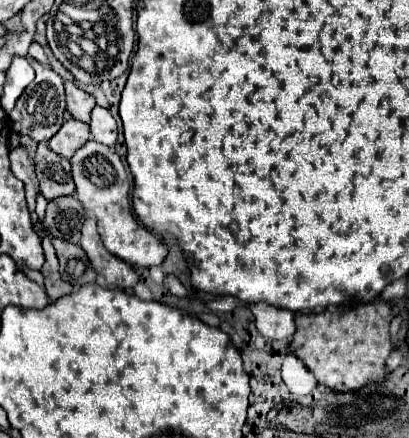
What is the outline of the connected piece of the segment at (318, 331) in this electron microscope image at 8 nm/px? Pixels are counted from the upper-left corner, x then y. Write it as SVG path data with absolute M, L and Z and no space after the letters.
M387 301L359 303L327 309L323 313L309 313L295 317L295 335L289 343L291 353L305 363L305 367L315 375L315 379L337 391L349 393L357 391L367 383L383 381L385 375L385 359L393 351L389 323L393 319L391 307Z

